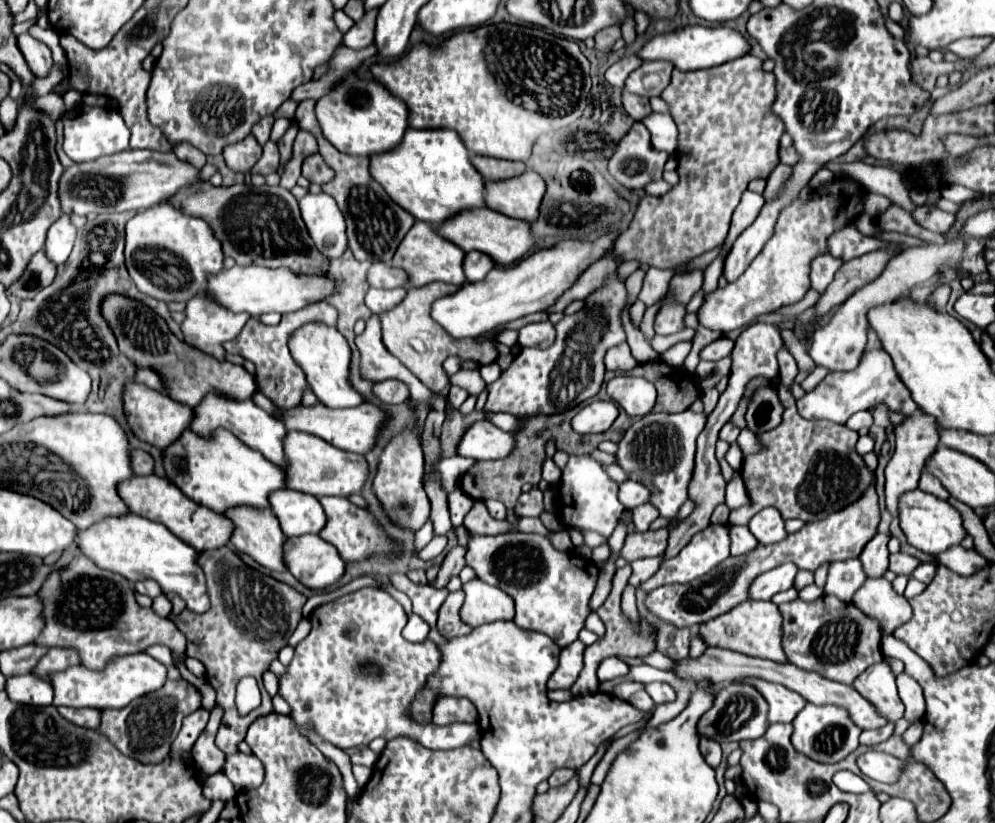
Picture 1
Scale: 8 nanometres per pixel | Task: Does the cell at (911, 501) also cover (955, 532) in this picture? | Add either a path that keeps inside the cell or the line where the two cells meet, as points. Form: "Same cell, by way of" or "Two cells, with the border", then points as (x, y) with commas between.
Same cell, by way of (941, 509)

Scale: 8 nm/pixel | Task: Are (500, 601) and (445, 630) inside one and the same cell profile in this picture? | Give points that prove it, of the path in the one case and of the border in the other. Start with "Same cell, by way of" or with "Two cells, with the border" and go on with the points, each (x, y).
Two cells, with the border (462, 589), (465, 594), (465, 600), (462, 604), (462, 608), (460, 608), (460, 616), (462, 617), (462, 620), (466, 624), (469, 624), (473, 629)

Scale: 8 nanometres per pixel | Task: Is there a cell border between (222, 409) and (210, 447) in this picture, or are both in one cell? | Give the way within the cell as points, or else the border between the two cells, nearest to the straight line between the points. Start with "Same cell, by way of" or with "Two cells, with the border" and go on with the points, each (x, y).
Two cells, with the border (191, 429), (192, 432), (204, 438), (212, 437), (216, 430), (224, 429), (231, 432), (246, 446), (252, 448)

